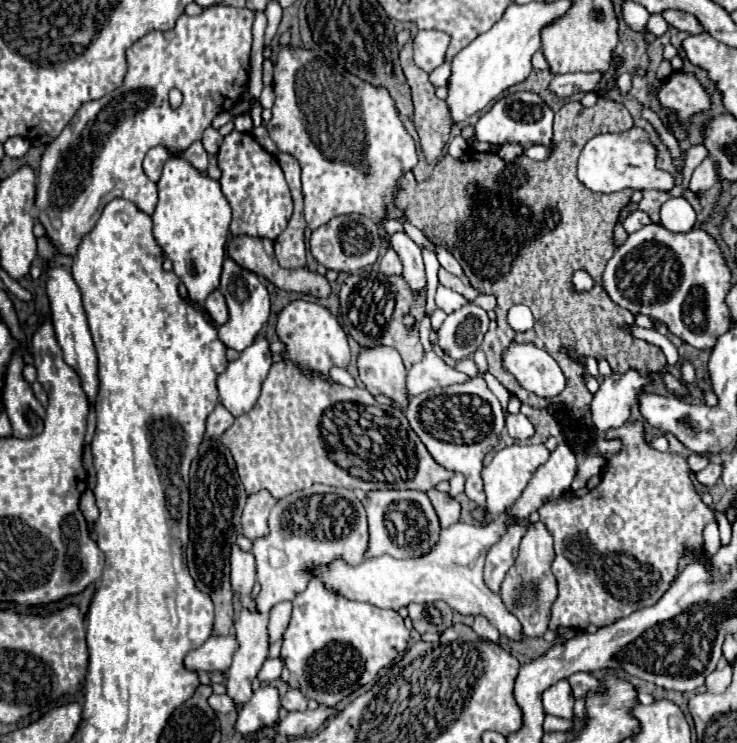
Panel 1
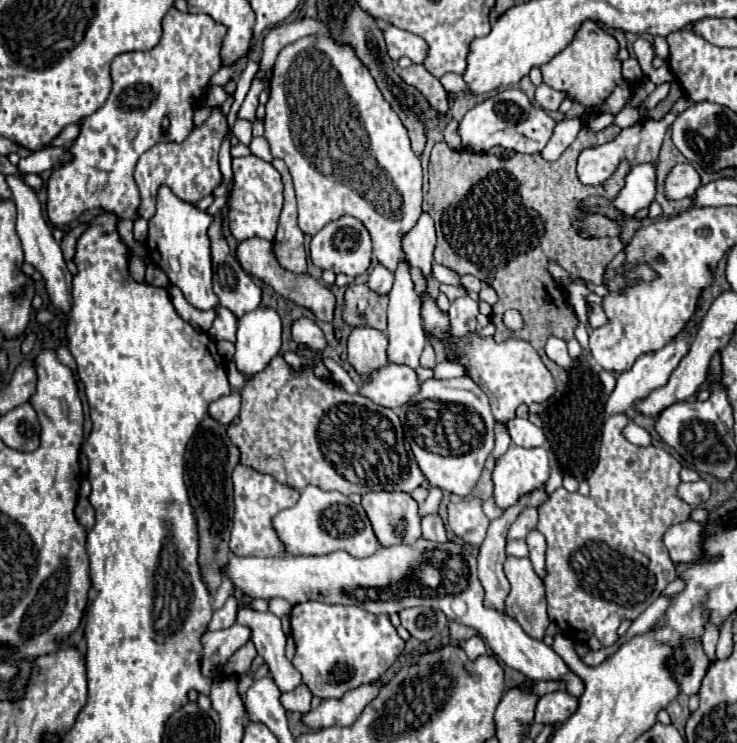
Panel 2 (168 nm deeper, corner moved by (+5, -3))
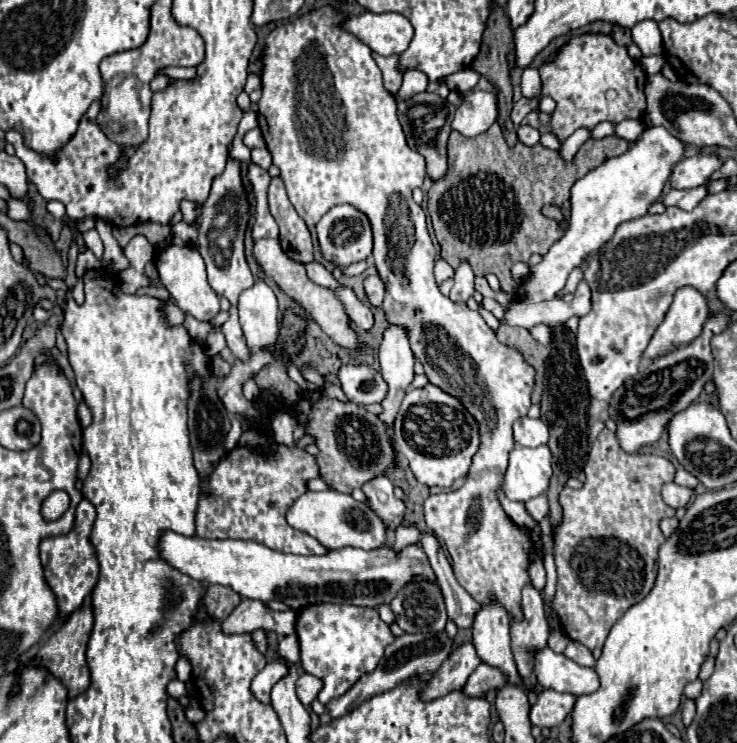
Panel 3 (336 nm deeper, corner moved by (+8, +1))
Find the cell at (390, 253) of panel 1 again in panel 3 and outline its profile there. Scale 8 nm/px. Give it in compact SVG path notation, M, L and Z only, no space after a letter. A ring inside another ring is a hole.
M378 275L366 277L364 289L366 289L366 295L368 295L368 299L370 299L372 305L376 305L376 307L382 305L384 295L386 295L386 287L384 287L384 281L382 281Z

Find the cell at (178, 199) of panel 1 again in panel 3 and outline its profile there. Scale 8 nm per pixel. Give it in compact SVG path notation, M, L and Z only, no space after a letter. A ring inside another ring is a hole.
M166 245L160 247L156 257L154 257L156 269L160 273L160 281L164 283L164 287L174 295L176 305L184 311L190 313L192 317L200 319L200 321L210 321L218 311L220 311L220 301L218 295L212 291L212 287L206 281L206 267L204 267L204 259L198 253L198 249L194 245Z

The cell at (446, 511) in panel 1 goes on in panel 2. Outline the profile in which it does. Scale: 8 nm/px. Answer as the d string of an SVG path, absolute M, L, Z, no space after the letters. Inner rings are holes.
M427 515L421 521L421 531L423 531L423 537L427 541L437 541L437 543L445 543L447 541L445 527L443 527L443 521L441 521L439 515Z

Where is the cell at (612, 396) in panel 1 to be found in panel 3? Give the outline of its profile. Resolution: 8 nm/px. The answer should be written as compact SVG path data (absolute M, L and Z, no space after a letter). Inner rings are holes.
M682 287L676 291L664 321L658 325L642 357L654 361L662 355L686 347L700 335L708 313L710 309L706 297L692 287Z

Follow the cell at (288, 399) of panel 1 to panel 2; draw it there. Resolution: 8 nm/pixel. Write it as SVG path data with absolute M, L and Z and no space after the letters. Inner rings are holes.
M281 355L241 389L241 413L227 435L241 449L243 465L269 473L293 489L313 483L343 495L365 495L375 489L409 493L425 481L391 409L349 395L337 383L317 379L311 369L295 375Z

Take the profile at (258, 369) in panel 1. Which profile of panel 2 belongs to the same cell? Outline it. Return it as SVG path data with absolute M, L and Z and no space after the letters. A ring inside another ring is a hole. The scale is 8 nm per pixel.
M259 305L239 319L235 365L249 379L263 371L281 351L281 317L275 309Z

